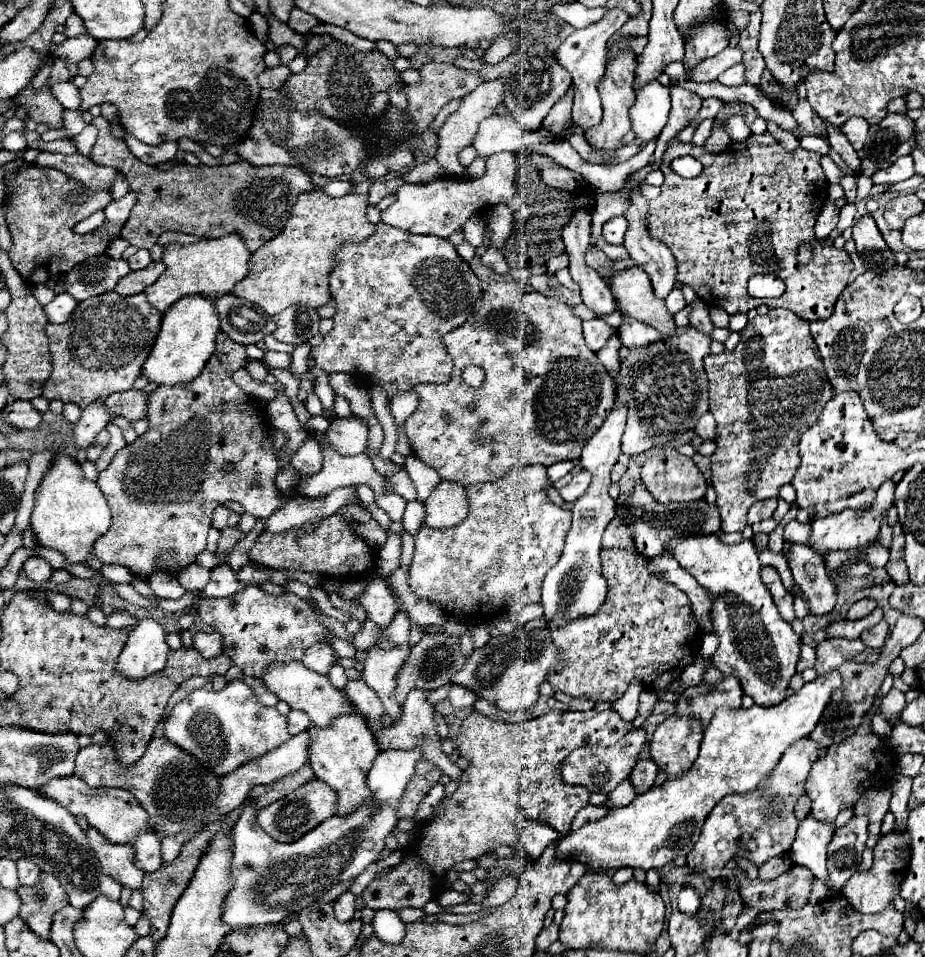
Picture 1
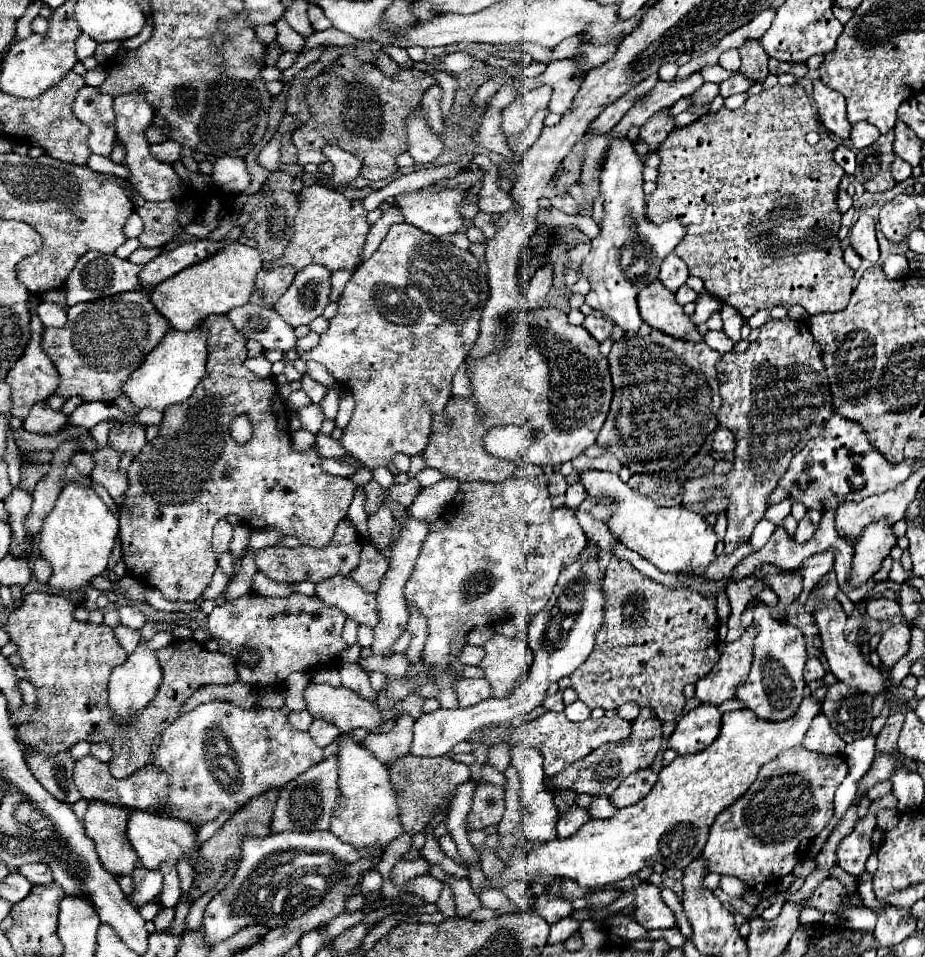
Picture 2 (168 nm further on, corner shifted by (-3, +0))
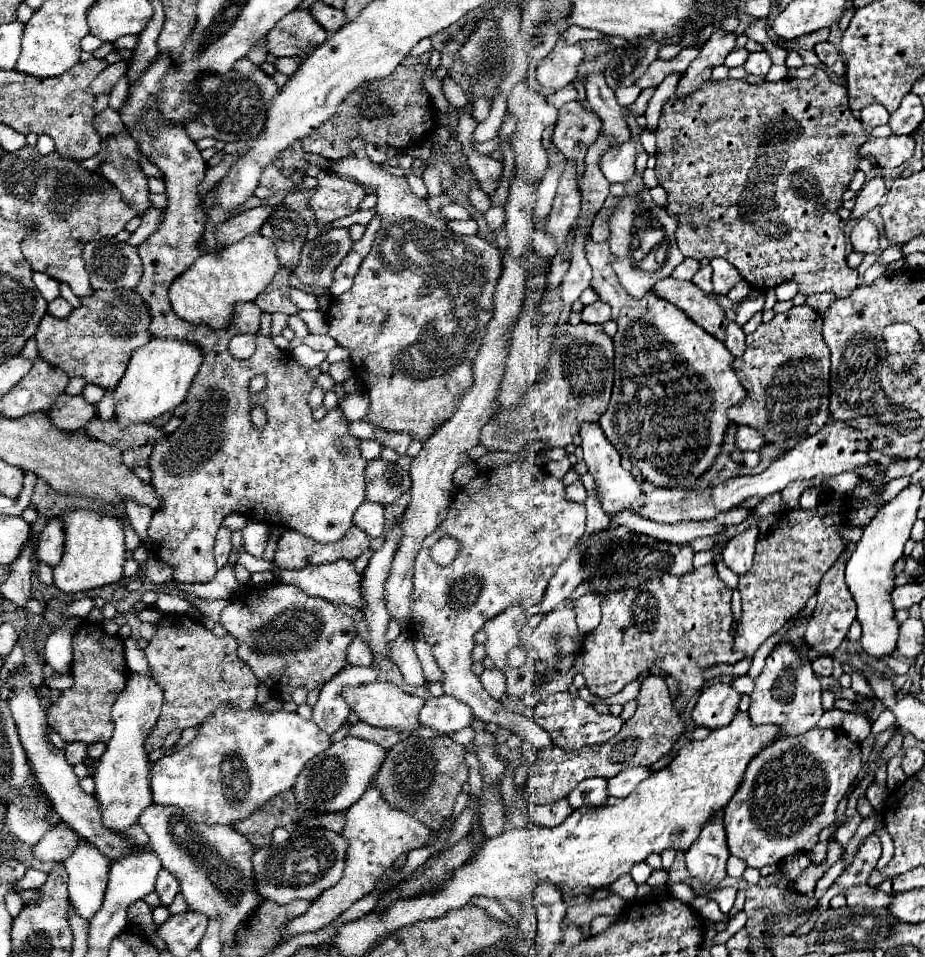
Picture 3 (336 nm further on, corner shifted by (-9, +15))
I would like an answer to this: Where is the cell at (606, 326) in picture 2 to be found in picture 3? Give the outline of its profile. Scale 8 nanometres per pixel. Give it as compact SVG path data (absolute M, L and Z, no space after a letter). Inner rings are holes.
M597 300L595 304L589 304L583 308L581 320L589 322L589 324L605 324L607 320L611 320L611 308L609 308L609 304Z

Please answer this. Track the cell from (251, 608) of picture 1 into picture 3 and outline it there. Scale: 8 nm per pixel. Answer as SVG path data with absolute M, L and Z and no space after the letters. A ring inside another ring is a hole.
M281 582L253 586L251 592L248 589L244 594L235 596L229 606L223 608L221 624L239 642L237 654L253 670L253 674L267 686L285 694L291 694L291 690L295 690L297 686L307 686L307 690L313 690L317 686L323 686L337 672L341 672L347 666L347 646L357 636L355 620L341 612L333 602L307 596L301 588Z

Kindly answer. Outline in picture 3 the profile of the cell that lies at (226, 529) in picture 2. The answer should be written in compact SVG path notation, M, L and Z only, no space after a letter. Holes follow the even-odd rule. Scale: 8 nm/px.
M221 526L217 532L217 542L215 542L215 560L217 560L217 568L223 568L227 564L231 552L231 530Z

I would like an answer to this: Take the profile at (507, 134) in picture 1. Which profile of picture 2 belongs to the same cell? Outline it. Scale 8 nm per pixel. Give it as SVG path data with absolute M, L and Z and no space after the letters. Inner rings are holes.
M541 85L533 91L527 91L525 95L517 97L511 105L507 105L503 111L503 121L501 121L503 133L507 137L521 133L537 111L549 107L551 91L553 91L551 85Z

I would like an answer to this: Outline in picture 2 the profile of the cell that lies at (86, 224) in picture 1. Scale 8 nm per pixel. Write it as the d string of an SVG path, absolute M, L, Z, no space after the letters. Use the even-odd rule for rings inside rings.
M133 213L133 215L127 219L123 231L125 231L125 237L137 237L137 235L143 231L143 221L141 221L141 217L139 217L137 213Z

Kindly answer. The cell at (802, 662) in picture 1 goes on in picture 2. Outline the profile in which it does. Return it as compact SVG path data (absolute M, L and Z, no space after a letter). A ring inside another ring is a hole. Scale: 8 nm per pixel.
M809 659L807 665L805 665L805 681L811 683L811 681L817 681L817 679L823 679L825 675L825 669L821 665L819 659Z

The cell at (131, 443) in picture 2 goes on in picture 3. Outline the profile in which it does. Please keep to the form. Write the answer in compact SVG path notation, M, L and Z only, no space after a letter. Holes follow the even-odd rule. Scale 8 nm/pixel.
M143 444L143 446L137 446L137 448L125 450L125 452L123 452L123 462L125 462L125 466L127 466L127 468L135 468L135 466L147 466L149 454L151 454L151 446Z

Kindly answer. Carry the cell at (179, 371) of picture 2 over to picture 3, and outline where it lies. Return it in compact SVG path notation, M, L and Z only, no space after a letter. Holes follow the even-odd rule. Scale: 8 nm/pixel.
M153 338L131 354L127 370L115 388L115 416L121 426L131 422L151 422L153 418L173 412L191 386L191 380L203 364L203 352L197 344L177 338Z

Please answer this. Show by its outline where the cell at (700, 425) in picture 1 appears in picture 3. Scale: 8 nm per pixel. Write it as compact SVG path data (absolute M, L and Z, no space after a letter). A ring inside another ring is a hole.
M739 426L735 432L737 448L739 450L761 450L765 446L765 440L761 440L761 434L749 426Z

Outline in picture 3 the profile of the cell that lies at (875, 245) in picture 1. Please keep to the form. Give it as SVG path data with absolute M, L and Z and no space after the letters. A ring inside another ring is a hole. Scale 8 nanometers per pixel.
M859 218L859 222L853 226L849 240L853 244L853 250L857 252L875 252L879 248L879 230L875 226L875 222L871 222L869 218Z

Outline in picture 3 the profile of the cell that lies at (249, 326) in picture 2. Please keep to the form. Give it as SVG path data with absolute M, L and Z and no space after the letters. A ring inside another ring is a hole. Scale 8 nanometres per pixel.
M295 314L295 316L289 316L289 320L287 320L287 326L295 332L295 340L303 340L307 334L309 334L309 330L307 330L307 324Z

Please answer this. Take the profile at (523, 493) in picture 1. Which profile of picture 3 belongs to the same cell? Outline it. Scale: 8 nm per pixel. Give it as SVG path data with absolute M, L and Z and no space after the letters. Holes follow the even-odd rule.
M521 458L501 468L477 472L469 484L461 486L445 520L423 540L415 560L413 632L423 636L431 646L443 672L441 686L445 694L469 704L479 720L493 722L519 734L537 754L553 744L549 732L523 714L509 712L505 706L497 708L497 700L481 688L479 678L471 672L471 652L475 646L473 636L487 620L513 604L539 604L549 580L583 530L585 506L569 502L565 496L565 484L551 476L547 468ZM445 536L457 540L461 548L449 566L439 566L433 562L429 550Z

